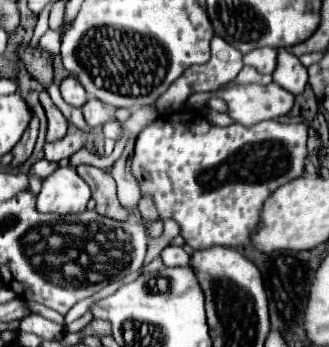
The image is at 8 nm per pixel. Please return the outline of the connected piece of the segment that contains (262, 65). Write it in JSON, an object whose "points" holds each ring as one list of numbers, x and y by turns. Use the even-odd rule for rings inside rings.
{"points":[[260,47,244,55,244,63,256,67,260,73,274,73,278,63,278,49,274,47]]}

